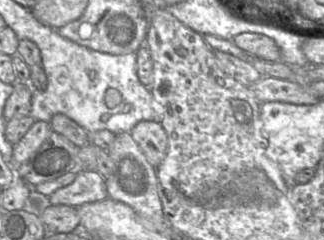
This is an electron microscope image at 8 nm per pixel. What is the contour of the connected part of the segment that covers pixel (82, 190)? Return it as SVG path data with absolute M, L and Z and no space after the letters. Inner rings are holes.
M80 170L76 179L49 196L51 205L79 207L108 198L105 178L97 171Z

